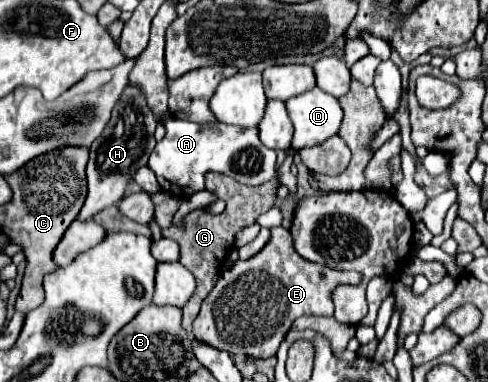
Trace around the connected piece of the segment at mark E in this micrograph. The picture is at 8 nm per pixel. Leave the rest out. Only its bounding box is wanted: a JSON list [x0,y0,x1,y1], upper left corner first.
[192,227,360,359]

